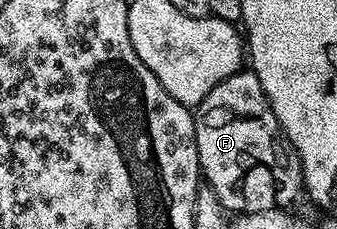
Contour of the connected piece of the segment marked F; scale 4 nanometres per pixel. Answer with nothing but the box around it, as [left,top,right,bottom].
[194,70,303,213]

